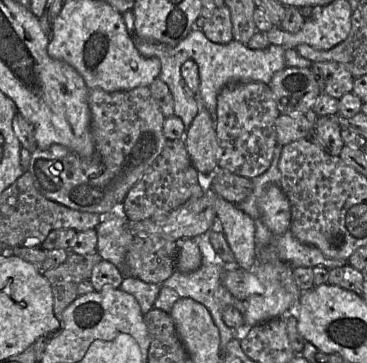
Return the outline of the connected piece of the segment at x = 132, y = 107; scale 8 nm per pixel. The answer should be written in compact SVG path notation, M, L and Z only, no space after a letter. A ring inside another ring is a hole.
M147 86L117 92L106 92L99 88L88 89L88 105L91 113L91 134L95 145L94 154L87 158L81 157L59 144L47 149L37 148L31 153L28 171L37 190L47 199L74 210L105 214L111 211L113 206L123 202L129 190L161 153L167 141L163 132L166 118Z

